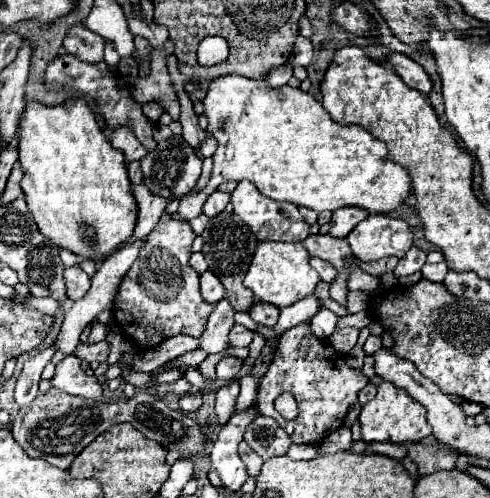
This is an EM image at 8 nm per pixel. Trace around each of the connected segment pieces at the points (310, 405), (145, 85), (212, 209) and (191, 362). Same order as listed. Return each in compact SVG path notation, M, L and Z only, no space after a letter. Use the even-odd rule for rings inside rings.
M305 322L283 332L273 362L259 382L257 408L259 414L275 418L295 444L319 444L319 440L343 426L349 408L357 402L359 390L367 384L367 376L345 366L345 356L335 352L333 346L329 346L325 340L313 338L309 332L309 322ZM283 392L291 392L295 396L299 404L297 420L289 422L275 410L273 400Z
M149 48L149 76L133 80L133 92L131 98L135 98L139 104L145 104L147 100L159 100L165 110L171 114L173 120L179 120L179 102L173 92L173 86L169 82L167 72L167 54L157 48Z
M217 190L217 192L213 192L213 194L207 198L207 202L205 202L205 206L203 206L203 214L207 214L209 218L211 218L211 216L217 216L219 212L225 210L227 204L229 204L229 194Z
M193 350L193 352L185 352L183 356L179 356L175 360L169 360L163 368L169 370L169 368L183 368L183 366L199 366L205 358L207 358L207 354L203 350Z

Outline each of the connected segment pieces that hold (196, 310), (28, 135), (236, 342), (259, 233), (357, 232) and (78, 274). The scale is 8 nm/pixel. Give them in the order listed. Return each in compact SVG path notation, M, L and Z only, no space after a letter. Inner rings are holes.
M163 214L141 246L137 260L121 280L113 302L113 316L123 330L123 336L139 350L155 348L177 334L193 338L203 334L213 304L207 304L201 298L199 274L189 266L193 240L195 232L187 222L177 222L173 216Z
M69 98L67 102L55 106L27 100L19 118L17 150L23 170L21 188L29 212L33 214L37 228L45 238L53 240L59 248L67 248L79 256L99 258L115 252L117 246L133 234L137 222L137 204L131 194L125 156L103 136L93 110L85 104L83 98Z
M235 324L231 330L231 346L249 346L253 342L253 332L245 326Z
M241 180L235 192L231 194L231 204L235 214L253 230L257 240L299 240L303 242L309 236L309 224L299 214L299 208L291 202L277 202L257 192L249 180Z
M371 214L351 230L347 242L363 262L373 262L385 256L401 258L413 246L413 232L405 220Z
M75 264L71 268L65 268L65 284L67 284L67 294L71 300L79 300L89 292L91 278Z

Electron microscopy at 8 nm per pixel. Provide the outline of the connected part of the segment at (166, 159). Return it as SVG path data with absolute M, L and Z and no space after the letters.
M171 136L157 144L155 150L151 150L143 160L139 160L143 170L143 184L155 194L163 198L183 198L189 192L195 190L199 174L201 174L201 160L193 152L193 148L183 140L183 136Z

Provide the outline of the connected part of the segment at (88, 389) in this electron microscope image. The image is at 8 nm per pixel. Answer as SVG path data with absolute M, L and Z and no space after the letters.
M67 356L61 364L57 364L57 372L51 384L73 396L83 396L91 400L103 398L101 384L95 376L87 374L87 370L81 366L81 360L77 360L75 356Z

